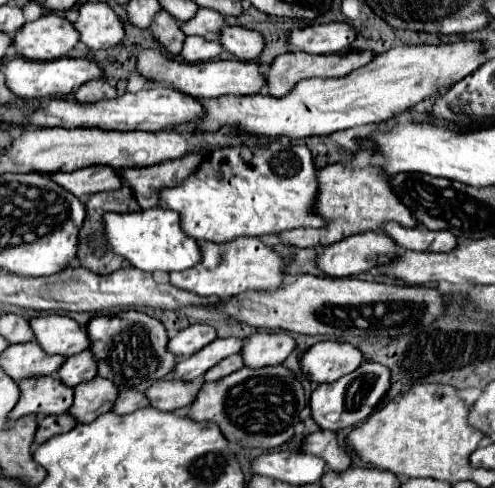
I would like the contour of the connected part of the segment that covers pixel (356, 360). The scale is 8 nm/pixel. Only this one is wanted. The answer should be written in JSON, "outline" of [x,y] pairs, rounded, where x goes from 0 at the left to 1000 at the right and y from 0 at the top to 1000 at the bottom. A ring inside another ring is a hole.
{"outline":[[[648,699],[608,732],[612,764],[636,785],[673,785],[677,777],[717,760],[737,740],[737,727],[709,703]]]}

